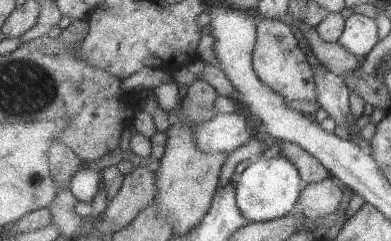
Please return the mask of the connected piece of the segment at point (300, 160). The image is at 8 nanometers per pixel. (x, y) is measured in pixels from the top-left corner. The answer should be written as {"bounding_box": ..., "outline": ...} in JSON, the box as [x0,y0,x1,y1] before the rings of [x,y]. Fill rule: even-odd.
{"bounding_box":[279,141,332,184],"outline":[[[282,141],[280,146],[279,154],[286,156],[288,160],[296,164],[300,169],[300,176],[302,176],[304,184],[317,183],[332,176],[317,156],[308,152],[308,150],[304,150],[296,142]]]}

